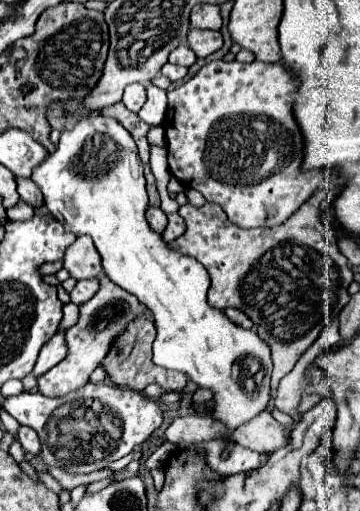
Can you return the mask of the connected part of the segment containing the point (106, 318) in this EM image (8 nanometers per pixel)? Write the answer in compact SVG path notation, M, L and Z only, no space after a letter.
M106 276L100 278L100 290L84 306L80 306L78 324L66 332L68 356L38 378L38 392L46 394L48 398L58 398L86 386L92 370L98 368L104 354L108 354L108 346L112 344L112 338L116 338L116 334L124 326L128 326L130 318L134 318L136 314L148 314L148 310L138 302L138 298L128 294L120 286L112 284Z

